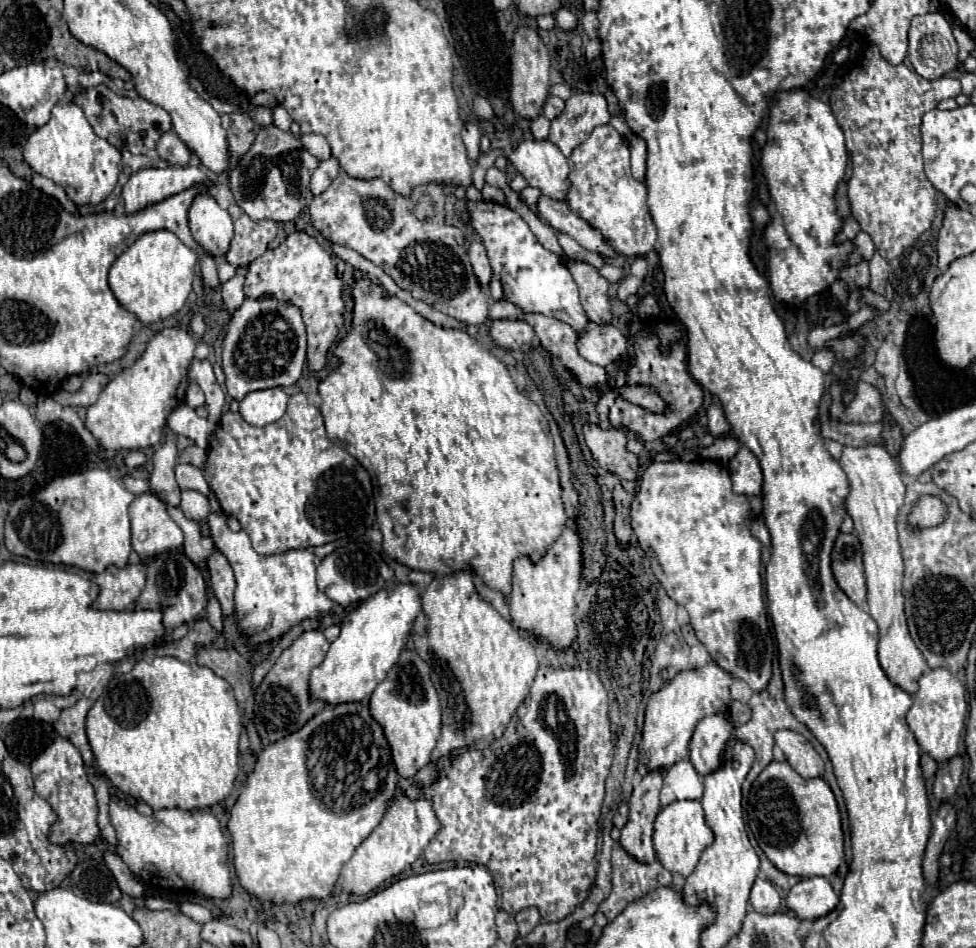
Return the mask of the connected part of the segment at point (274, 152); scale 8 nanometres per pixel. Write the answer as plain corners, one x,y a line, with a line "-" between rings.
275,125
263,127
255,137
251,149
239,159
239,163
229,169
229,187
235,203
253,219
271,221
293,221
305,207
307,187
311,171
315,171
317,161
311,153
303,153
303,145
289,131
281,131

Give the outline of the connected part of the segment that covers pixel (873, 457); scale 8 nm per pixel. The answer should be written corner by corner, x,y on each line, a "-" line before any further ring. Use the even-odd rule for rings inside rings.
881,445
845,447
839,465
851,483
851,493
845,501
845,507
855,521
857,537
863,549
869,613
879,625
879,663
895,685
913,695
917,691
917,679
927,671
927,661
907,631
907,619
903,611
903,557
897,541
897,513
905,499
905,485
901,481
899,465

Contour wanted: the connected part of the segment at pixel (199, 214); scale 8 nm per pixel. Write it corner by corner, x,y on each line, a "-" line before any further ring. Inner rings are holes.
209,191
195,195
189,207
189,227
195,241
209,255
223,257
233,239
233,221

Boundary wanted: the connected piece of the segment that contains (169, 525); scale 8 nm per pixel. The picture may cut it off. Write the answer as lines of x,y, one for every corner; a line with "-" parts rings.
143,493
129,505
133,549
141,559
177,549
183,543
183,531
169,517
167,505
153,493

